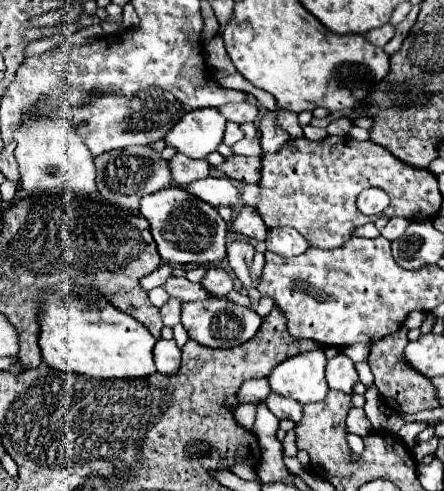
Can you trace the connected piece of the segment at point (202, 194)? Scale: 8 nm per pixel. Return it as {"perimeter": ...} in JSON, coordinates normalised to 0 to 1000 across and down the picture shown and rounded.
{"perimeter":[[[464,360],[441,373],[414,377],[414,385],[441,397],[446,405],[473,413],[477,422],[491,422],[491,418],[541,422],[545,418],[545,405],[536,401],[536,385],[514,360]]]}

